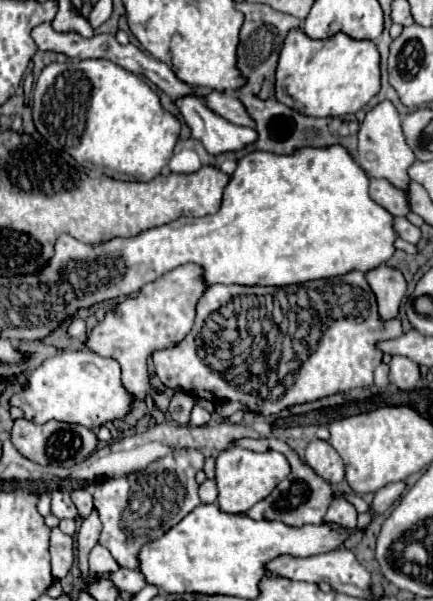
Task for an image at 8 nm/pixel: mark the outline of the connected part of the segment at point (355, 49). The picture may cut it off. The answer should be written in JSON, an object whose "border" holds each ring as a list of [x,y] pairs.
{"border":[[[292,29],[280,51],[276,69],[276,99],[308,111],[310,117],[340,117],[360,111],[380,91],[380,53],[374,41],[352,39],[336,33],[328,39],[310,39],[302,29]]]}

